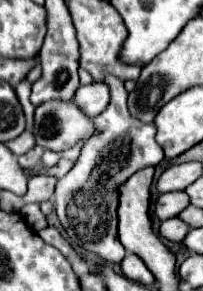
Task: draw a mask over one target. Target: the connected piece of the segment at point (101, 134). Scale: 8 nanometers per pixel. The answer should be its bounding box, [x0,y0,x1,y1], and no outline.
[54,73,164,263]

